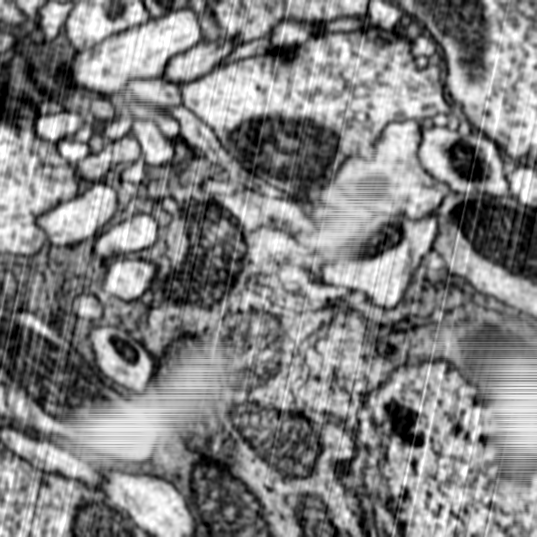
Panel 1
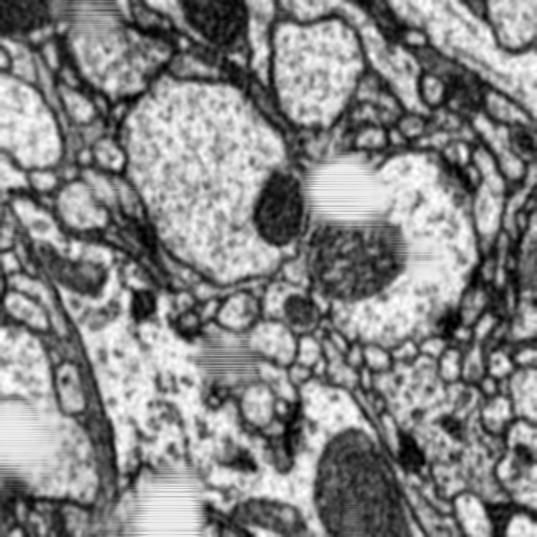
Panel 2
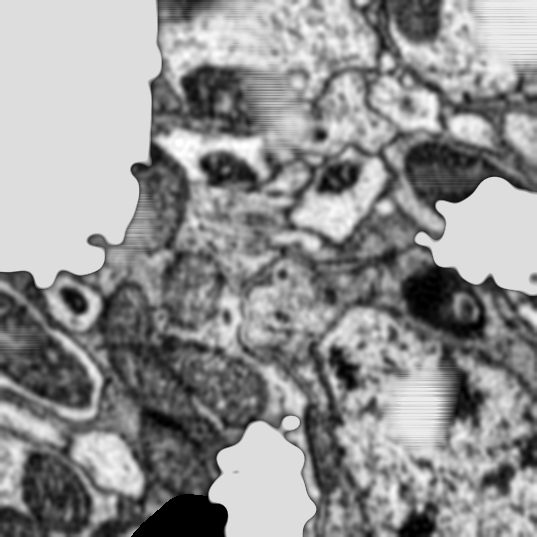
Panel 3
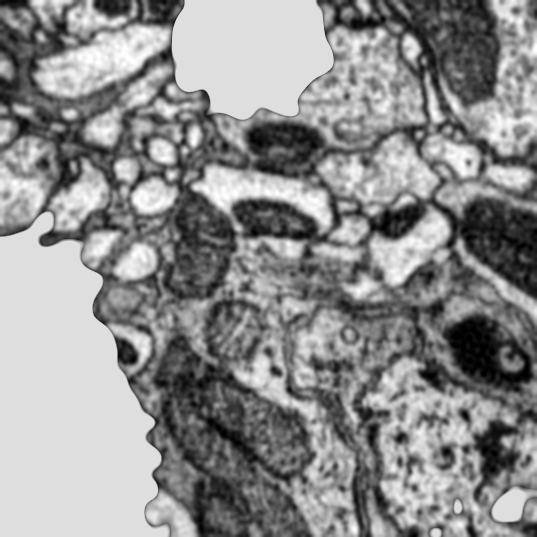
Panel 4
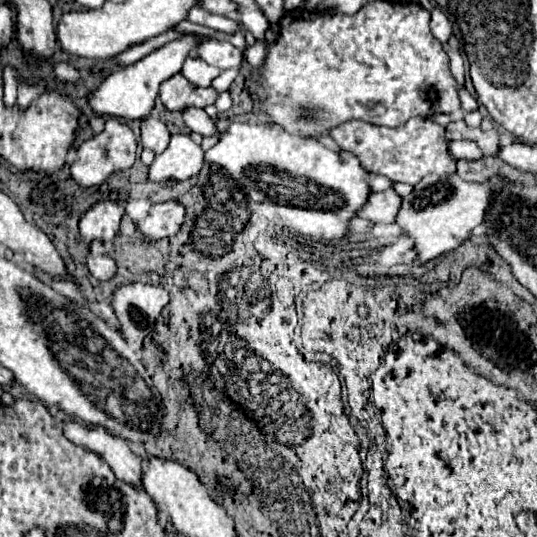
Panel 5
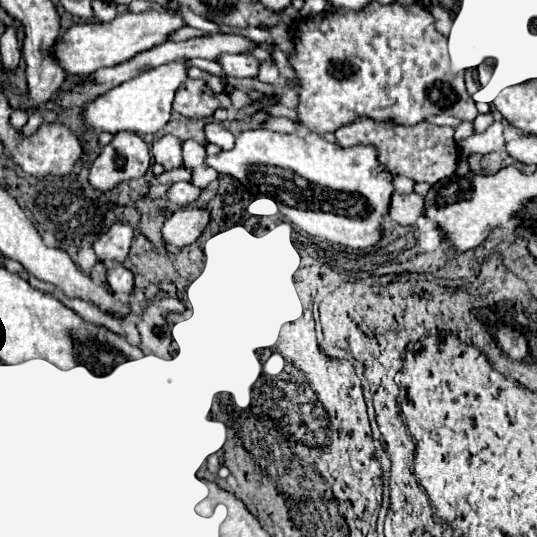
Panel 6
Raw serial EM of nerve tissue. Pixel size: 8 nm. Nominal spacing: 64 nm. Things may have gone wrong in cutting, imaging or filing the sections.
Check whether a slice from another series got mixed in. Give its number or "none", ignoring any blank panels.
2

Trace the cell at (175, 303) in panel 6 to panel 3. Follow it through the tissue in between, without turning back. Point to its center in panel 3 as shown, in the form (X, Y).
(75, 307)

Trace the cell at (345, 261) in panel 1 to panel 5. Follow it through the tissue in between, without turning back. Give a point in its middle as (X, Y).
(437, 216)

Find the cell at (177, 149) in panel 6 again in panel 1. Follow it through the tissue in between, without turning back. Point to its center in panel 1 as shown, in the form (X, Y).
(134, 175)

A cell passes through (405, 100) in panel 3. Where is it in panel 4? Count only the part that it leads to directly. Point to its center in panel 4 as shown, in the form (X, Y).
(466, 159)

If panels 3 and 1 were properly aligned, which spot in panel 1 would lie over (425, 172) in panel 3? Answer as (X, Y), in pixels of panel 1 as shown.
(481, 226)

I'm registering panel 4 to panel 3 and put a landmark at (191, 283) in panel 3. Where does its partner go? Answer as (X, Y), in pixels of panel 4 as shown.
(238, 333)

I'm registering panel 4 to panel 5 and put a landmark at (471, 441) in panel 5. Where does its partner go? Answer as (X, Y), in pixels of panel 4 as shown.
(465, 457)

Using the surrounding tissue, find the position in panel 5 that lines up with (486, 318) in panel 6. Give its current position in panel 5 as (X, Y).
(465, 319)

